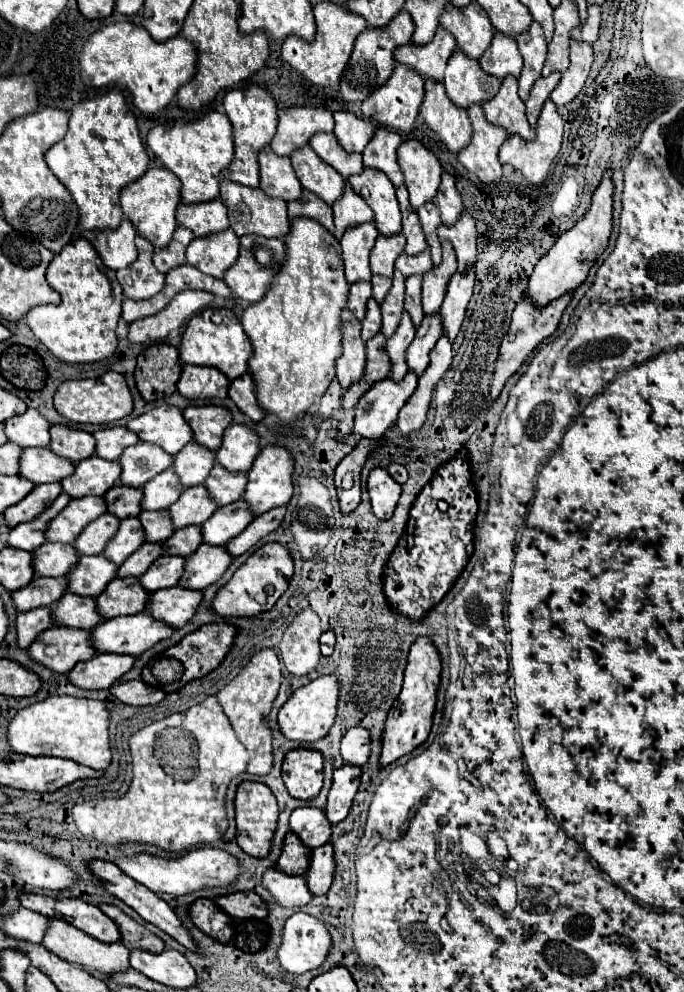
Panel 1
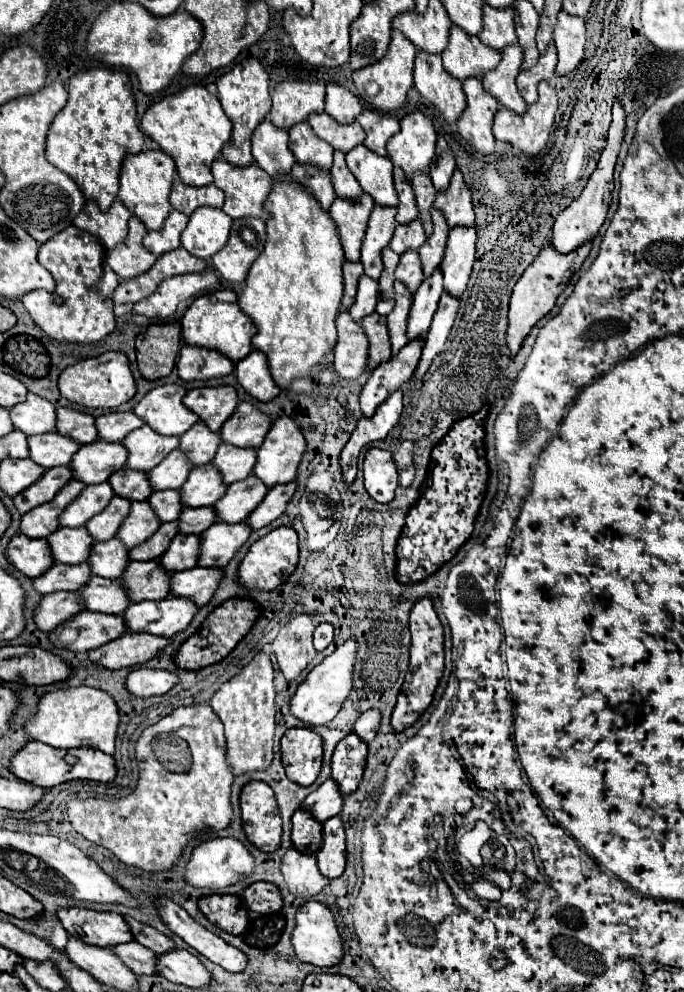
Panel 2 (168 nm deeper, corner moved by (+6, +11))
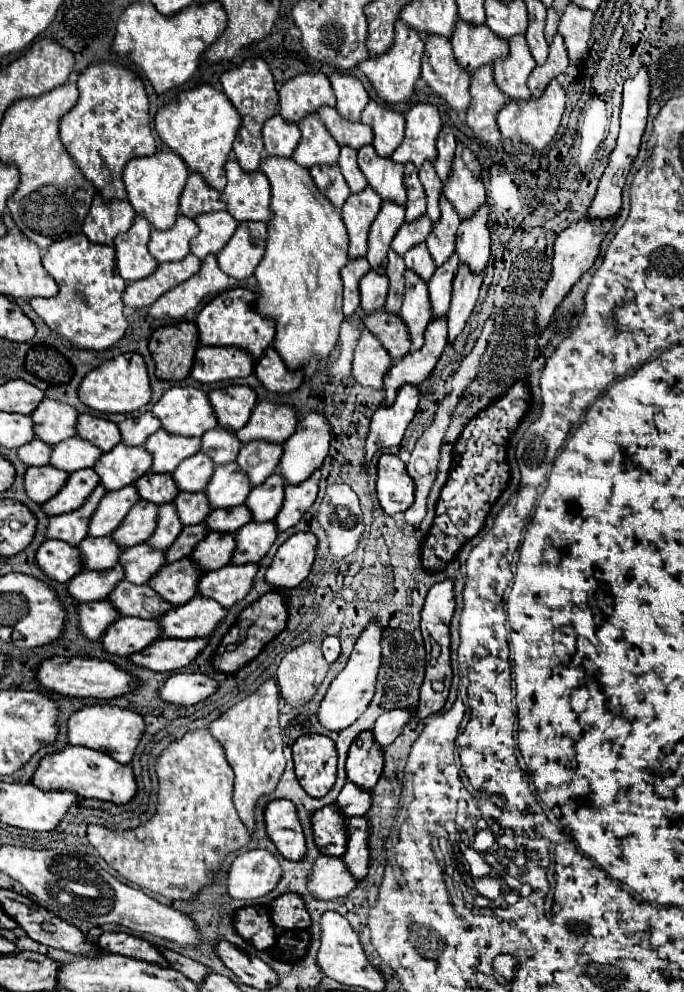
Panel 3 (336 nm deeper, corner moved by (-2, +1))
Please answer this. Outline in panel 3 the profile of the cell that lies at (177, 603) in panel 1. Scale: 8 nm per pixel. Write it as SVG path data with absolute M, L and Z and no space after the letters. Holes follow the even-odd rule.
M226 565L218 571L208 571L198 581L198 595L218 601L224 609L230 609L250 591L258 565Z

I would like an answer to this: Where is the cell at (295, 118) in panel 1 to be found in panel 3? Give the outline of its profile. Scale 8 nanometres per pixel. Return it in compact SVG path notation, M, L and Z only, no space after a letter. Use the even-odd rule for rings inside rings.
M302 73L282 85L278 115L288 123L300 123L306 115L324 105L336 105L328 77L322 73Z

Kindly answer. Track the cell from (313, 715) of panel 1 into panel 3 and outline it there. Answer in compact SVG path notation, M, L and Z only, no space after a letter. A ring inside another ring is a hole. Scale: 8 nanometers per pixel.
M378 623L368 625L362 631L362 635L358 637L346 667L330 683L324 699L318 705L318 721L326 729L340 731L340 729L350 727L364 713L368 703L372 701L374 685L376 685L376 673L378 673L378 667L380 667L380 635L382 635L382 629L378 627Z

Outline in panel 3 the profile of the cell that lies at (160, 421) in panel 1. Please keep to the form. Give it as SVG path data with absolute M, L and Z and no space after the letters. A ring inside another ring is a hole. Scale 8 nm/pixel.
M172 387L168 389L162 399L152 407L152 415L162 421L162 427L172 435L182 437L202 437L204 431L214 429L216 417L212 411L212 405L208 401L208 395L196 387Z

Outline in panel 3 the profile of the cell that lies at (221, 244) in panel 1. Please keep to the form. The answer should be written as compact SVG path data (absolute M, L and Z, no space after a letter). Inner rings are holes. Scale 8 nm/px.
M226 211L222 213L202 213L196 215L194 221L200 227L200 233L192 239L192 253L202 261L206 255L220 253L226 243L232 239L238 223Z

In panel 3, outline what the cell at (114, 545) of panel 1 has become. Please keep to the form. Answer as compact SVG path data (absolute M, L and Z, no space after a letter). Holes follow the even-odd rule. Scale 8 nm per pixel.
M172 503L160 505L158 507L158 525L154 533L150 535L150 539L146 541L146 545L156 551L166 551L170 543L174 543L174 539L180 535L180 531L182 531L182 523L178 523L174 505Z

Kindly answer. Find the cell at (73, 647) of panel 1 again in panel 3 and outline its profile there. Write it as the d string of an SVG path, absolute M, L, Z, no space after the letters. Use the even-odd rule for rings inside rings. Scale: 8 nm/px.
M118 617L114 623L110 623L100 643L106 653L128 657L130 653L142 651L144 647L148 647L148 643L154 643L158 637L158 623L154 623L152 619Z

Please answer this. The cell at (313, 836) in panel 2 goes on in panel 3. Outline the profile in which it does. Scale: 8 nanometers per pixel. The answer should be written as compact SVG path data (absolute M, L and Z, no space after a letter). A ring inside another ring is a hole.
M328 805L318 809L312 815L312 831L322 855L342 857L342 851L346 851L346 819L338 807Z

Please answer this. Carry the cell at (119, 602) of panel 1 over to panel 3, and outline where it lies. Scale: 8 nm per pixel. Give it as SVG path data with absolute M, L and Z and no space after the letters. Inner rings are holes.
M186 557L186 559L180 559L178 563L164 565L154 577L150 577L146 585L154 589L162 599L178 607L196 595L196 583L200 575L202 573Z

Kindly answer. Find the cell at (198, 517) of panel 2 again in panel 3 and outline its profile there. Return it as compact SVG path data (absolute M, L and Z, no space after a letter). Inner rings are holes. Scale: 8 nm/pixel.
M244 505L230 507L230 509L218 509L210 511L206 517L206 527L208 531L222 531L222 533L236 533L238 527L246 525L250 521L250 513L246 511Z

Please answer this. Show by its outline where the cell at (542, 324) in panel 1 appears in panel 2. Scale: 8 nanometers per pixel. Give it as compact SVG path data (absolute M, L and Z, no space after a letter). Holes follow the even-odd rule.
M588 241L586 245L574 249L574 253L558 253L550 243L542 247L542 251L538 253L538 257L534 259L534 263L524 271L524 275L518 279L518 283L514 285L512 291L512 299L510 299L510 313L508 313L508 347L512 351L512 355L516 355L520 351L522 341L526 339L526 335L530 333L530 329L552 311L558 295L564 291L564 287L568 285L570 277L582 267L584 259L588 257L592 243Z

